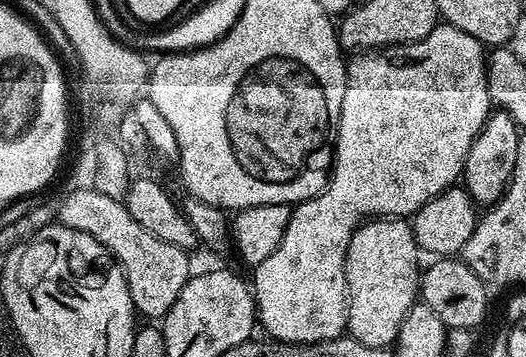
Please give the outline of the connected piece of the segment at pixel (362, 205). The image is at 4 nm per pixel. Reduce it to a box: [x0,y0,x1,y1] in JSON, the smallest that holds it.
[253,25,493,339]

